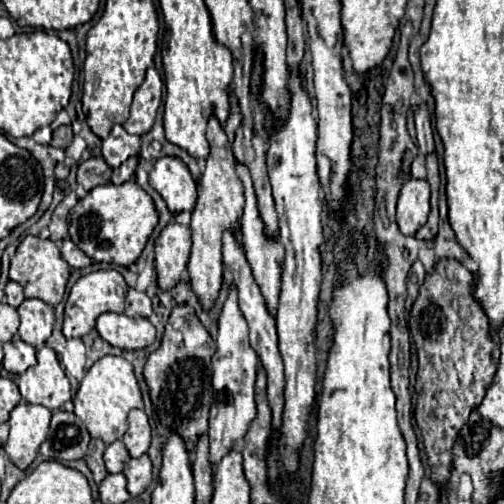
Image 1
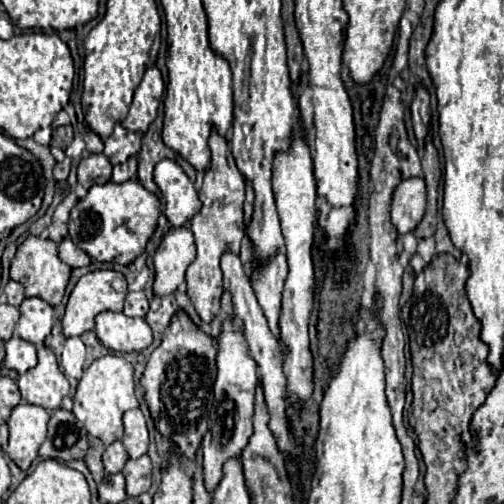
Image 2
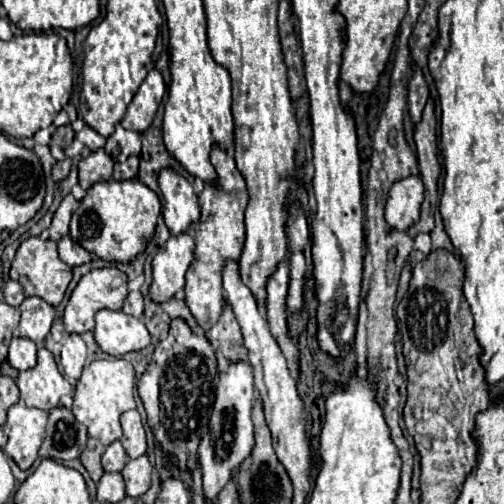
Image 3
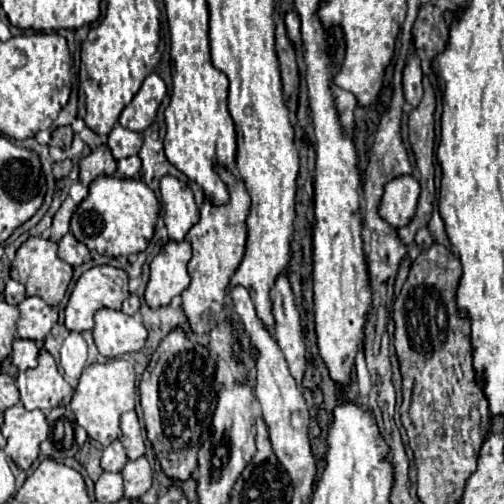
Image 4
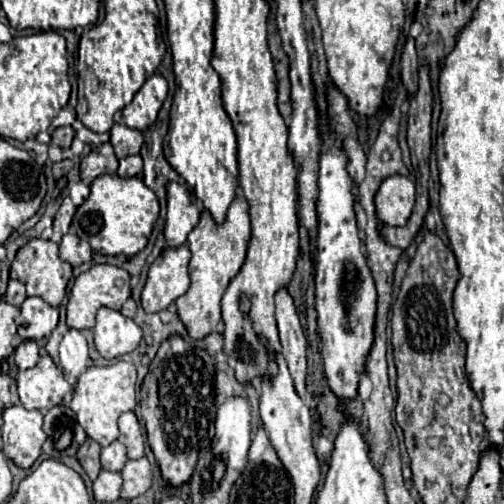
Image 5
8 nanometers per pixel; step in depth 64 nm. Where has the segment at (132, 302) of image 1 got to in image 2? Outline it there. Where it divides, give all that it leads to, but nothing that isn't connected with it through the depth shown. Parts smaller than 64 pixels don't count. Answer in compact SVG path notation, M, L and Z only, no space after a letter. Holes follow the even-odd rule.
M128 292L126 302L124 302L124 314L144 318L146 312L148 312L148 300L144 292Z

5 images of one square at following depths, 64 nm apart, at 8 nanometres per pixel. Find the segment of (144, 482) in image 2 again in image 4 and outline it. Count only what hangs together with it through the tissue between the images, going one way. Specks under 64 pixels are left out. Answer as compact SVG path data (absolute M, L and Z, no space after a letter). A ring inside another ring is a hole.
M144 456L138 460L130 460L124 466L122 476L124 476L124 498L140 498L152 484L152 468Z

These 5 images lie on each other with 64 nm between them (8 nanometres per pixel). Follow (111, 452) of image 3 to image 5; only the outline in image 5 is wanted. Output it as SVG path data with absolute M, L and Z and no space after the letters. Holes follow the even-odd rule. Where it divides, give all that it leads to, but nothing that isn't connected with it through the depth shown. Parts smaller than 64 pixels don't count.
M114 440L110 446L102 448L102 454L100 454L100 462L102 462L102 468L104 470L112 470L112 472L120 472L120 468L124 468L126 464L126 448L122 442Z

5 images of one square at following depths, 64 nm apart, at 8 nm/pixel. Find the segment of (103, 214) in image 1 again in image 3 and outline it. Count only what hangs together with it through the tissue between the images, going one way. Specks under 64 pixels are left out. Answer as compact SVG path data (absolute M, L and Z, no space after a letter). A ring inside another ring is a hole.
M138 178L132 180L106 180L96 182L88 188L86 198L82 198L72 212L70 236L88 252L94 252L102 260L128 262L146 250L148 240L154 234L156 220L160 216L158 196Z

